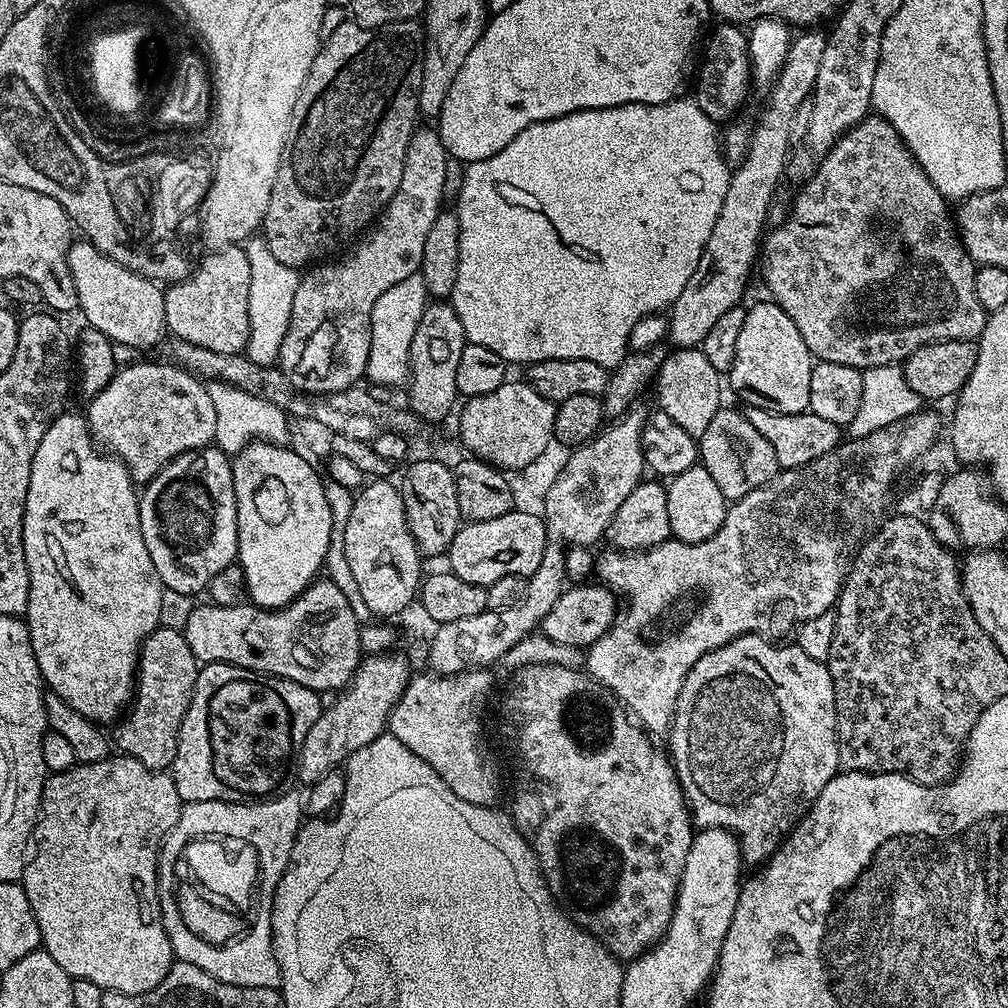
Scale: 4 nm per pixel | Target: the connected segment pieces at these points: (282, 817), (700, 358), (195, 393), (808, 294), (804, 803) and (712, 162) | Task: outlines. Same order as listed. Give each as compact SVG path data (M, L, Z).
M293 790L273 800L258 800L242 804L227 804L221 800L211 800L193 804L185 803L181 807L178 822L168 833L161 847L158 865L160 909L164 919L164 929L170 938L172 955L177 961L190 962L206 970L206 974L234 986L275 989L281 987L280 967L272 949L272 908L264 908L260 913L260 921L256 924L256 931L252 932L252 936L243 943L225 948L224 952L209 948L196 939L196 936L192 936L181 923L180 916L177 916L176 906L172 901L172 868L177 852L180 852L181 845L184 845L189 837L197 836L199 833L229 833L231 836L243 837L245 841L251 840L252 844L259 849L259 855L263 856L264 866L263 893L270 897L275 896L278 882L288 865L294 838L306 816L306 800L301 793L299 796L298 792Z
M697 347L676 348L672 352L665 355L654 381L654 389L656 388L659 402L657 405L688 434L698 438L706 432L714 414L719 412L722 407L722 401L720 401L722 376L707 361L703 349Z
M151 363L132 364L129 368L121 367L116 377L97 396L87 401L88 412L86 411L92 439L105 453L121 460L133 480L140 486L150 483L174 457L181 456L184 452L207 448L215 438L214 405L210 402L205 381L174 366Z
M869 114L860 123L841 136L840 141L825 156L819 157L814 171L800 188L800 193L792 200L792 213L781 222L780 228L769 231L762 240L762 268L764 264L764 284L773 301L780 305L794 326L798 326L798 334L802 334L802 342L812 351L817 361L838 362L851 368L887 368L899 365L914 350L939 340L971 340L979 341L986 313L982 302L978 302L978 294L974 294L974 278L977 265L968 257L968 251L960 243L960 237L954 227L950 215L949 201L936 189L934 182L926 178L922 166L918 166L910 150L902 142L902 138L881 116Z
M755 632L734 638L726 646L698 658L686 674L686 682L682 682L682 690L678 694L680 710L672 716L672 727L667 733L666 740L672 743L670 759L673 768L676 769L676 777L680 780L680 788L684 791L684 799L688 801L688 811L692 823L697 829L726 828L735 834L740 841L740 854L745 865L763 865L780 848L784 837L795 828L796 823L810 811L812 804L822 794L822 786L830 782L841 771L840 755L836 745L836 695L834 694L834 682L827 663L820 663L810 658L805 650L797 647L795 643L773 642L767 636L761 636Z
M692 98L665 104L623 104L578 110L562 118L526 126L506 150L498 150L498 154L465 167L461 190L454 199L458 218L458 282L454 282L450 303L458 314L458 322L462 322L465 341L494 350L509 366L586 358L586 362L598 362L603 368L616 368L629 351L628 339L634 324L644 316L671 309L686 282L690 282L698 258L704 253L706 238L710 238L710 230L714 230L718 214L722 214L722 198L726 198L729 179L730 165L724 159L717 121L710 119Z

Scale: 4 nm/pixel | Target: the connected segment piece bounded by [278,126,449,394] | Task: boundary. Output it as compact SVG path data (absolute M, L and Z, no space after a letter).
M417 127L406 150L402 182L398 182L394 198L390 198L378 217L386 226L378 232L369 231L365 240L362 236L357 237L354 242L357 248L345 260L336 260L333 264L317 263L301 275L298 290L294 290L294 310L290 310L290 326L286 330L286 338L282 338L278 361L284 377L300 392L341 392L359 385L365 379L370 358L370 318L374 314L374 302L378 302L378 298L382 298L390 286L398 286L402 278L419 273L422 250L426 250L426 234L430 234L430 226L434 226L434 218L438 218L442 210L443 204L440 203L446 200L443 186L448 158L439 131L435 127Z

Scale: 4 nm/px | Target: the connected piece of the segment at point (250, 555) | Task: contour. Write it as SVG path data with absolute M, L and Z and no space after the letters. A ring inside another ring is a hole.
M254 439L245 445L236 455L231 457L232 477L234 478L234 494L236 495L236 521L238 522L238 546L236 554L238 563L244 571L244 580L247 584L247 599L255 604L257 608L284 608L294 598L298 598L312 585L313 580L321 575L325 567L327 551L331 540L331 510L326 500L324 480L317 469L312 468L305 458L299 456L297 449L283 444L272 444L268 440Z

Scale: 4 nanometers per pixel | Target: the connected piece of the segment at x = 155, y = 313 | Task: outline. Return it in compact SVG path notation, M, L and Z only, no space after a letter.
M77 239L68 251L68 265L70 266L70 278L74 278L74 290L78 290L79 311L84 312L87 327L97 328L106 338L110 338L113 344L128 348L155 349L161 340L165 339L168 327L166 326L166 306L164 305L165 289L155 280L142 278L142 274L134 274L134 270L126 270L126 266L118 266L114 258L106 258L102 250L95 248L86 239Z

